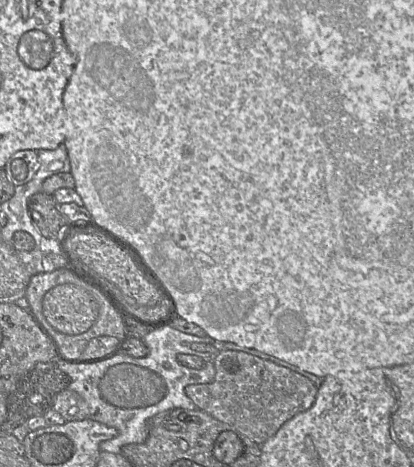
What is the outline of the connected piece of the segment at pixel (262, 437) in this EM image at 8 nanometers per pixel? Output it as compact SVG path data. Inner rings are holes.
M220 351L212 360L215 378L206 384L193 384L185 388L185 394L202 410L217 420L234 427L242 435L258 445L274 436L280 427L295 415L308 410L315 402L318 388L306 377L274 362L241 351Z

